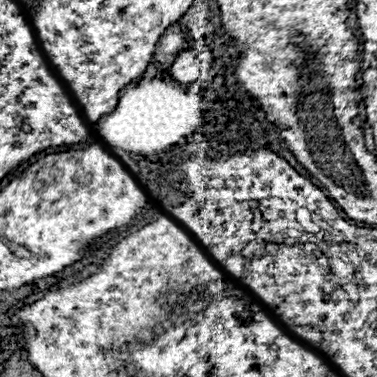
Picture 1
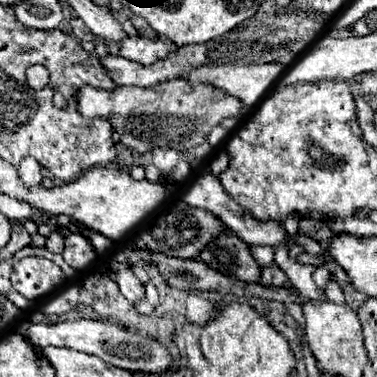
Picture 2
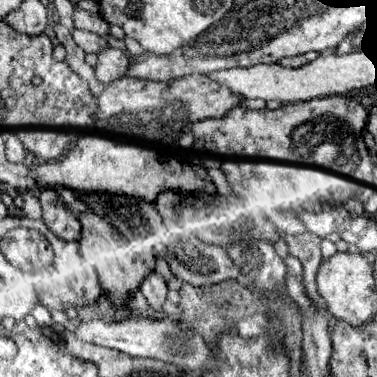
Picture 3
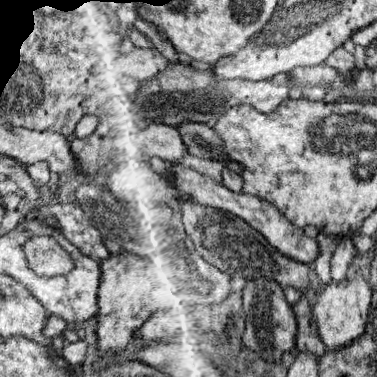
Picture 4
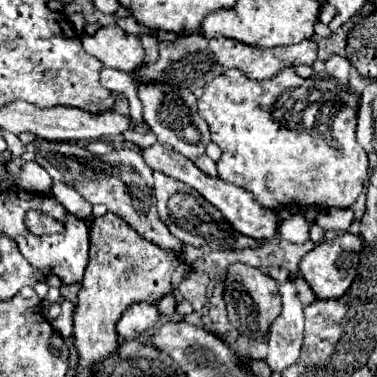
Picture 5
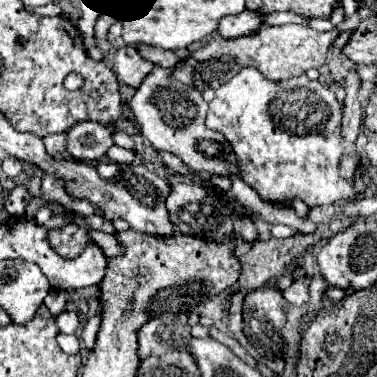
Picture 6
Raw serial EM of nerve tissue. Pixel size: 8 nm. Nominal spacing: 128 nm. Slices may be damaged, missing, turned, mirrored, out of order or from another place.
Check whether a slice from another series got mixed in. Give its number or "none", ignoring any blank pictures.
1

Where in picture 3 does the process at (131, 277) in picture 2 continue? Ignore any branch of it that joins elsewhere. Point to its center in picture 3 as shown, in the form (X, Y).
(155, 288)

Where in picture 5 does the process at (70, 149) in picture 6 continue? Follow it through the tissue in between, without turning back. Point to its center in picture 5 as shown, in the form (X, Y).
(64, 124)

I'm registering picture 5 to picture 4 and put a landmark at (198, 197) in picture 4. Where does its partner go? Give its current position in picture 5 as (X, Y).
(170, 176)

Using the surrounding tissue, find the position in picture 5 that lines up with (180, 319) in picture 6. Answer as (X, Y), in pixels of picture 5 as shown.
(165, 311)

